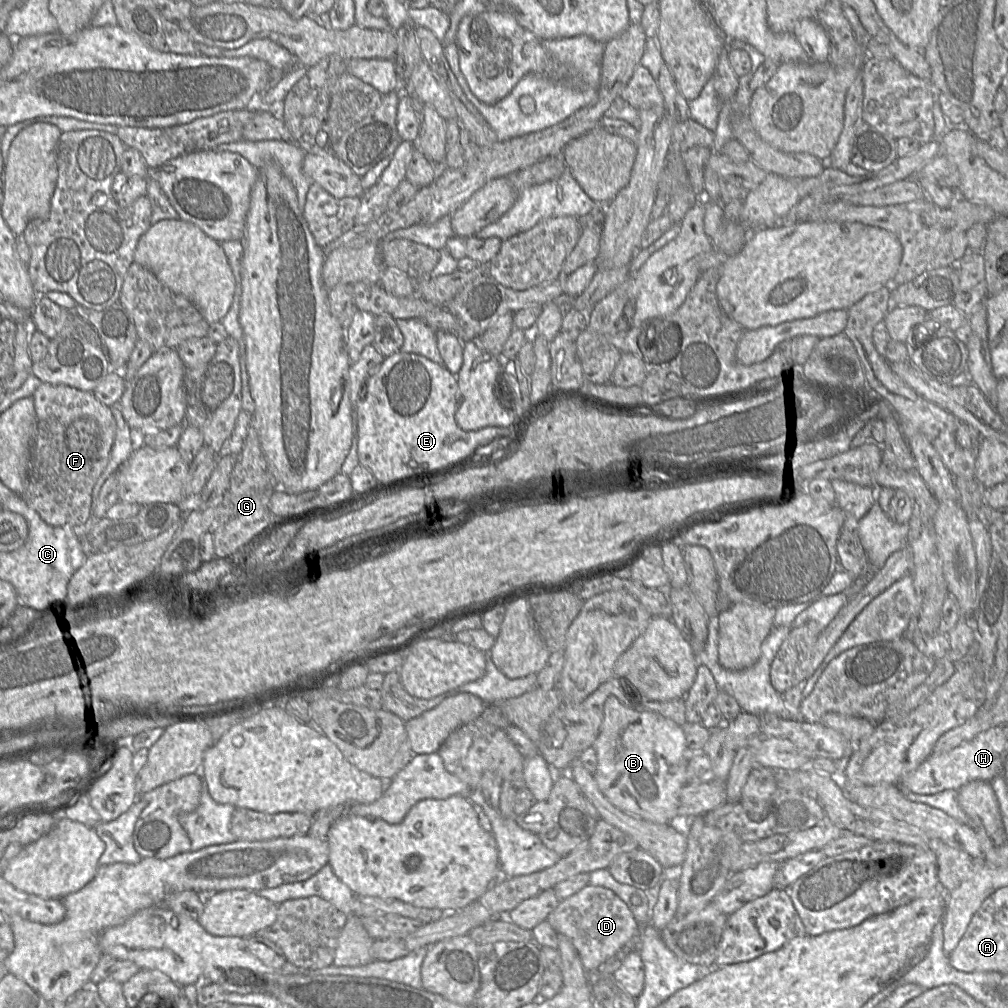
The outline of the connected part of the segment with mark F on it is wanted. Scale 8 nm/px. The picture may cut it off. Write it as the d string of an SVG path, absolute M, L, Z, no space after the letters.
M41 383L32 398L37 420L27 488L20 496L51 526L83 526L92 514L92 490L108 464L115 438L116 422L111 408L96 399L92 392L62 384Z

